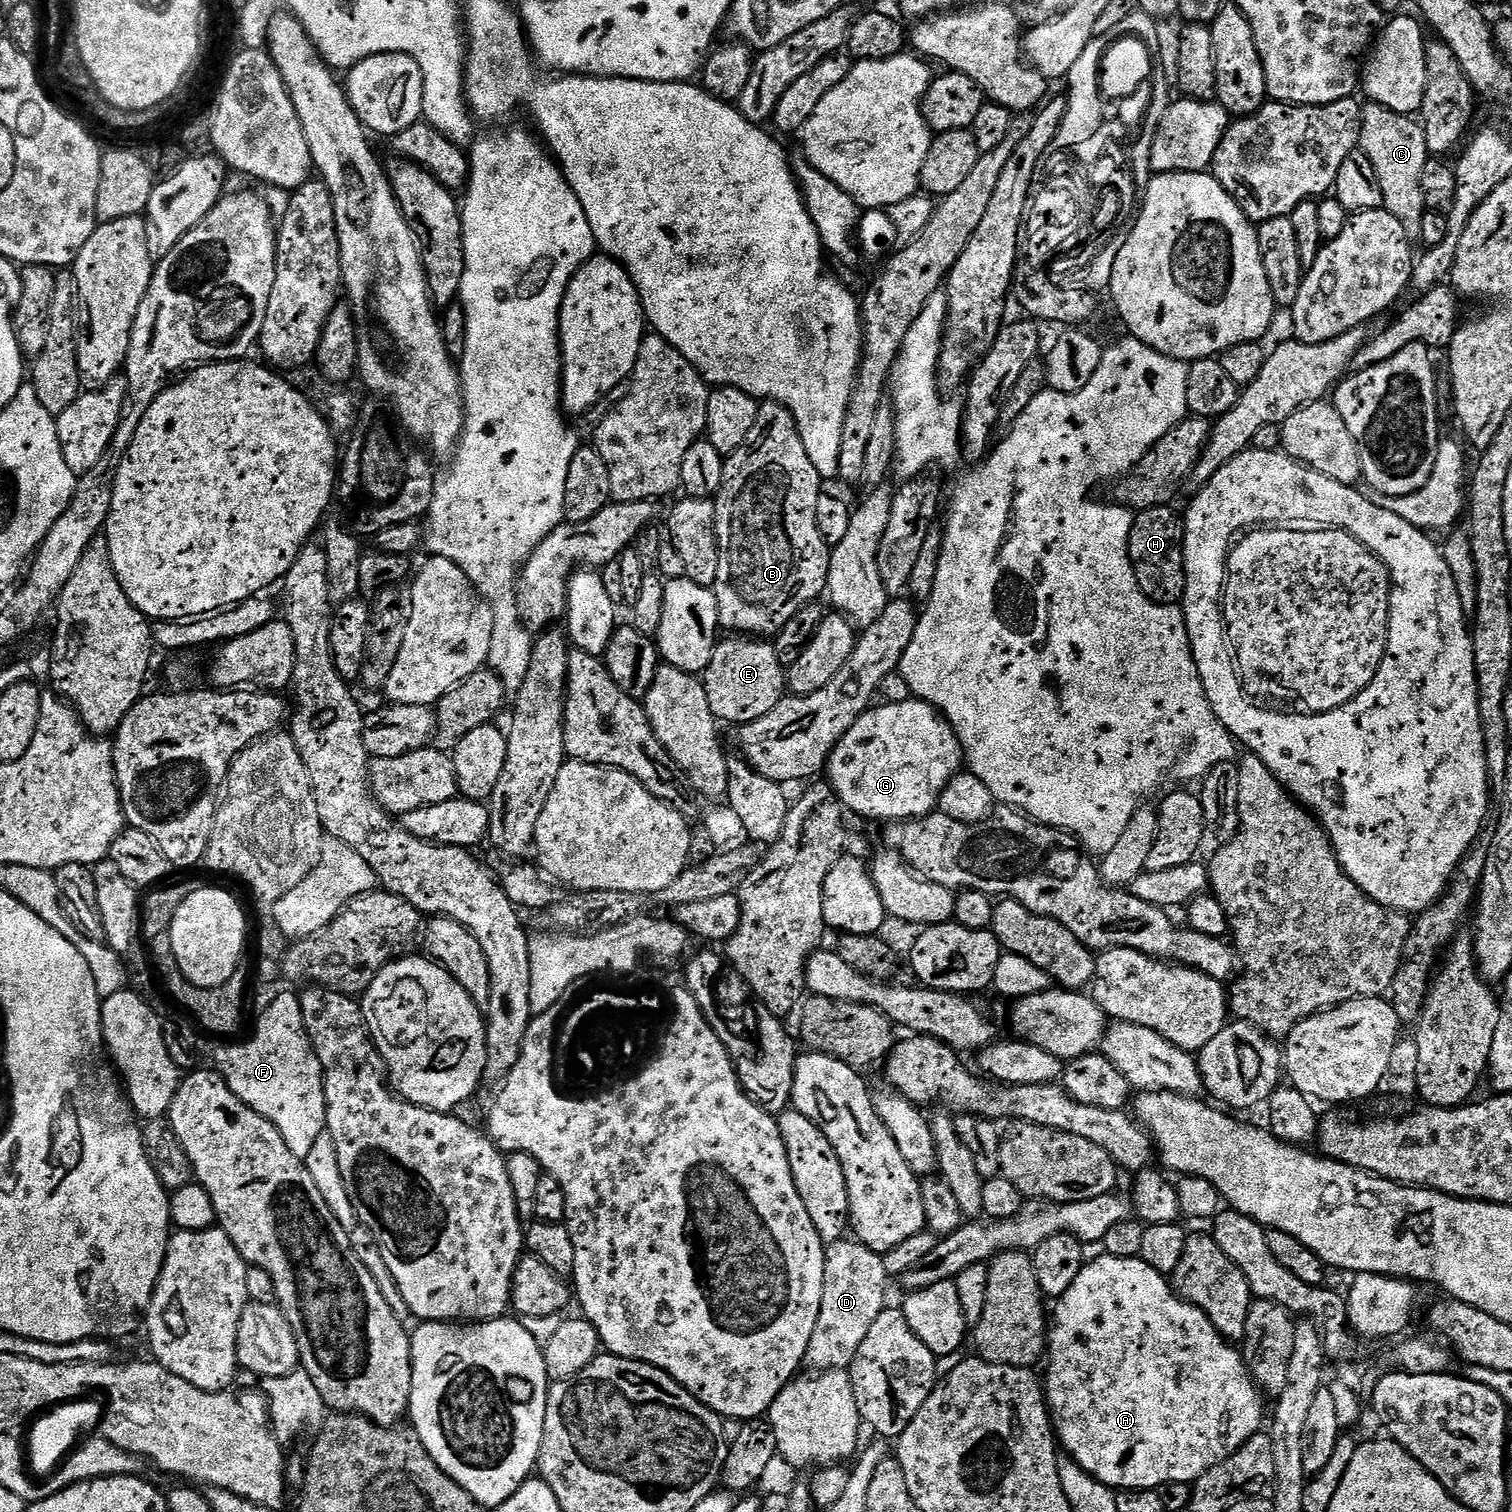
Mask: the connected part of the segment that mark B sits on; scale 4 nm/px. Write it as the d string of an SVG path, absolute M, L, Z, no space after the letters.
M761 403L748 439L749 443L725 459L722 486L714 497L720 547L714 591L721 629L729 628L732 634L775 634L802 606L819 601L828 587L830 549L822 534L818 534L816 517L822 481L818 470L814 470L814 462L810 462L810 454L806 454L806 446L802 446L802 434L798 434L794 414L786 406Z

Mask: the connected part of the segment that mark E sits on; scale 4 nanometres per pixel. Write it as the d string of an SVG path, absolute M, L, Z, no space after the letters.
M728 636L728 639L721 639L715 648L714 654L711 656L710 666L707 667L706 671L702 674L702 683L704 689L706 690L707 702L710 704L710 710L715 714L718 720L724 720L726 718L728 721L732 722L734 726L739 726L741 724L749 724L751 721L756 721L758 717L764 714L768 714L770 710L776 707L778 702L784 699L787 689L787 673L785 667L780 663L780 659L777 656L776 647L773 643L768 643L762 641L762 638L751 638L748 636Z

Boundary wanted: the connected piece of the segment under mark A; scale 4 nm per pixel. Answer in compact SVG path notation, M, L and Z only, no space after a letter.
M1103 1254L1097 1255L1097 1260L1089 1259L1084 1269L1074 1278L1074 1283L1066 1294L1062 1294L1056 1301L1056 1317L1051 1317L1050 1331L1046 1337L1046 1365L1048 1364L1048 1377L1042 1380L1045 1397L1048 1401L1048 1410L1052 1417L1052 1431L1056 1434L1059 1447L1086 1470L1086 1474L1102 1482L1107 1488L1113 1490L1160 1490L1163 1484L1191 1485L1210 1466L1218 1466L1230 1454L1234 1454L1251 1436L1261 1431L1260 1423L1265 1423L1266 1408L1264 1400L1252 1375L1244 1365L1244 1357L1236 1352L1231 1343L1220 1335L1194 1305L1180 1299L1172 1291L1172 1285L1158 1270L1146 1266L1146 1262L1139 1258L1114 1258Z

